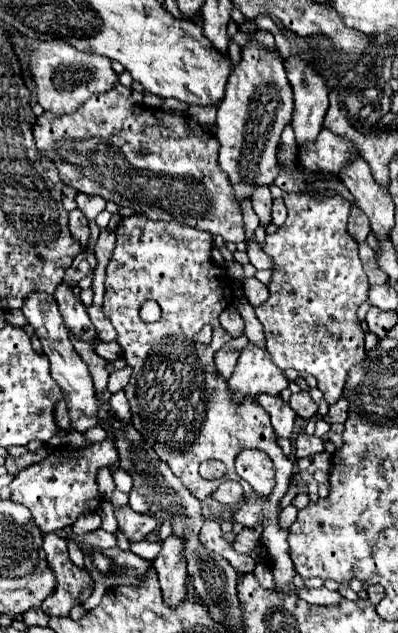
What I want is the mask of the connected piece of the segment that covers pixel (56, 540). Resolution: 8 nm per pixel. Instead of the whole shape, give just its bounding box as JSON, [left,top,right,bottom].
[42,532,94,616]

